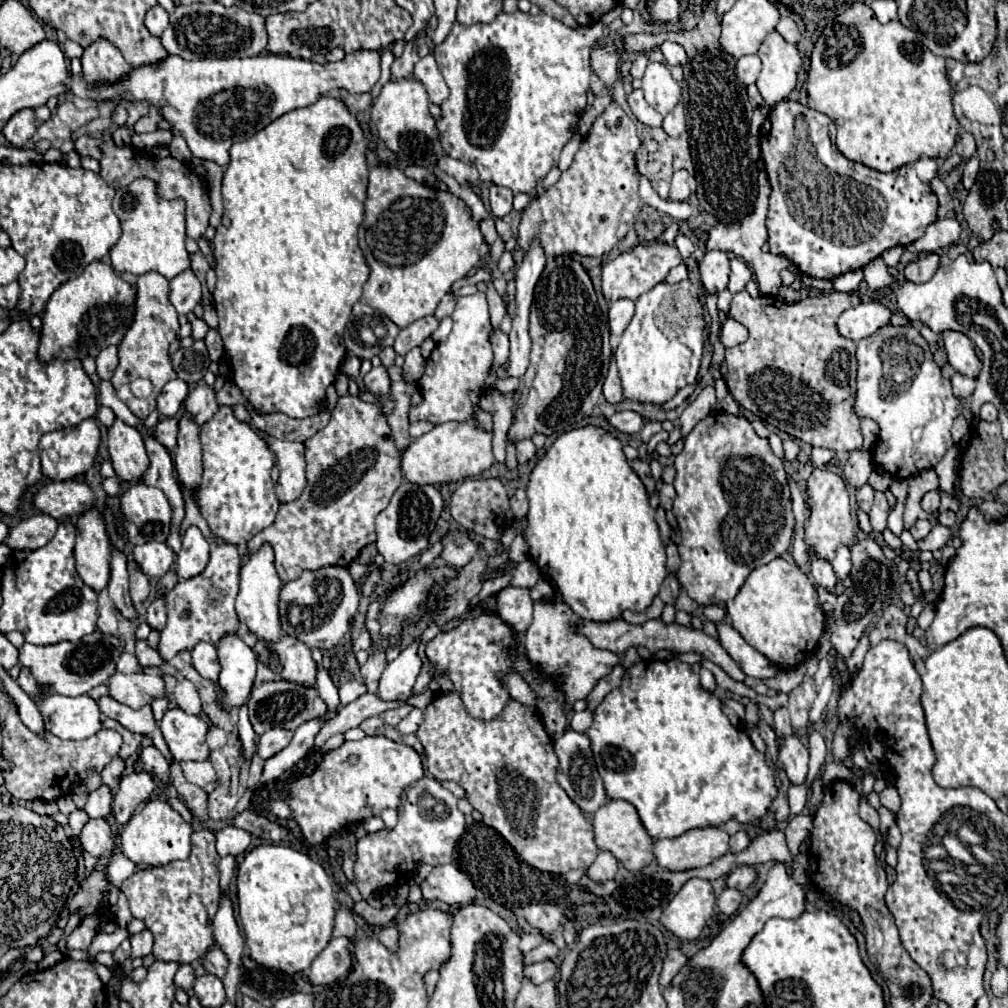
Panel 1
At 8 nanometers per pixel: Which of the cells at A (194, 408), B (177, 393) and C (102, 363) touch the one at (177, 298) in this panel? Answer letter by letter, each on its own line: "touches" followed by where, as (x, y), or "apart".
A: apart
B: apart
C: apart

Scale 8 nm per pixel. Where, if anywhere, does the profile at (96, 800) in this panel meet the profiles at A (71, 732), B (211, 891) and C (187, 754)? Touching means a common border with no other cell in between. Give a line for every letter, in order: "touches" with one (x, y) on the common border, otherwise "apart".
A: apart
B: apart
C: apart

